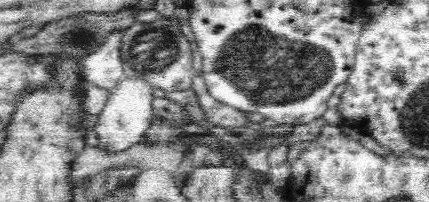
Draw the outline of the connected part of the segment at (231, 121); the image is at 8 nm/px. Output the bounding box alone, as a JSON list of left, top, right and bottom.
[191,70,246,128]

